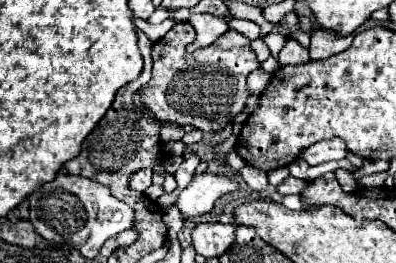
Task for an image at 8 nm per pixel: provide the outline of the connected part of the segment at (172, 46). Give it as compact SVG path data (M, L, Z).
M178 22L164 38L160 38L152 46L154 68L152 68L152 78L148 86L144 86L140 92L142 102L162 122L170 122L178 126L190 124L202 132L216 132L216 130L222 130L228 122L232 122L232 118L244 108L246 98L248 98L246 76L254 72L260 64L256 60L254 50L250 48L252 40L242 36L236 30L228 30L222 38L218 38L218 42L204 48L192 50L192 42L194 42L194 28L188 22Z

